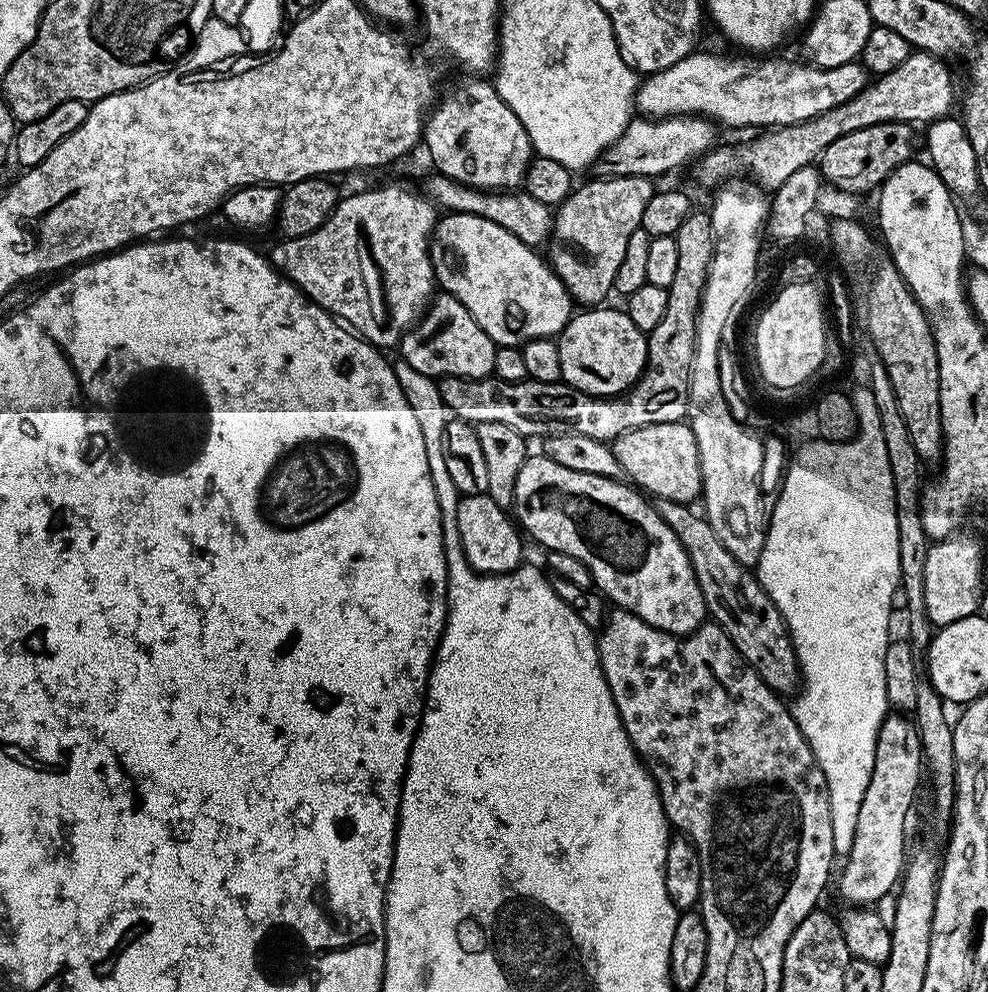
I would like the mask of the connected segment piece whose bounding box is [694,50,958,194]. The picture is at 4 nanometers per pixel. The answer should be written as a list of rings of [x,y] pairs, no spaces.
[[[913,50],[906,58],[906,62],[902,62],[902,66],[898,66],[898,70],[890,70],[890,74],[875,77],[868,87],[856,94],[854,98],[850,98],[850,102],[842,102],[838,106],[818,114],[813,120],[804,120],[800,124],[785,124],[773,127],[771,130],[761,131],[759,134],[753,135],[756,137],[746,141],[745,144],[736,144],[733,148],[717,146],[711,152],[705,152],[694,164],[696,180],[704,188],[713,187],[712,189],[715,189],[727,181],[724,179],[731,172],[744,171],[757,184],[753,184],[757,189],[772,194],[786,182],[786,178],[789,178],[790,174],[801,170],[802,167],[813,165],[824,153],[826,146],[830,146],[830,142],[842,138],[842,134],[854,134],[854,130],[866,130],[866,126],[878,126],[882,122],[902,122],[913,126],[919,126],[919,124],[927,126],[934,120],[947,117],[953,111],[951,110],[952,103],[955,100],[957,103],[958,92],[956,96],[956,84],[952,81],[952,72],[944,63],[945,61],[941,57],[932,56],[929,52]]]

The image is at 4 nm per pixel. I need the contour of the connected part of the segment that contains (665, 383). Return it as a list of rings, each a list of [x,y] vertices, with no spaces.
[[[693,210],[675,234],[678,246],[678,274],[668,289],[666,314],[662,322],[647,333],[648,363],[640,379],[618,396],[592,396],[563,382],[551,384],[526,379],[506,382],[495,378],[471,380],[461,376],[439,377],[442,402],[455,419],[467,420],[475,426],[482,422],[502,422],[514,426],[526,438],[547,438],[558,434],[586,434],[611,442],[635,428],[654,426],[662,422],[681,422],[688,414],[688,383],[690,362],[696,345],[696,314],[700,296],[708,281],[708,264],[714,258],[714,226],[707,211]]]

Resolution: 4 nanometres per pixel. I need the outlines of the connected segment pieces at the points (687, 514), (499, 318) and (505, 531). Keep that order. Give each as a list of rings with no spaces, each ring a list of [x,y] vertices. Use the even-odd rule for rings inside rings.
[[[657,499],[655,505],[670,530],[674,530],[678,542],[682,542],[690,558],[690,566],[694,566],[694,578],[698,578],[708,616],[722,630],[726,630],[742,658],[759,674],[762,682],[766,682],[768,688],[781,698],[791,697],[802,681],[796,651],[778,606],[774,606],[755,575],[745,565],[739,564],[726,546],[722,546],[722,538],[714,534],[714,526],[710,526],[708,519],[697,509],[696,513],[695,507],[661,499]]]
[[[461,212],[441,215],[432,231],[428,253],[437,285],[458,298],[466,310],[470,310],[474,322],[486,330],[486,334],[497,346],[515,348],[534,338],[559,337],[574,315],[572,295],[546,263],[545,257],[537,249],[526,246],[526,242],[514,238],[510,230],[502,230],[498,222],[490,222],[490,218],[478,218],[478,214]]]
[[[487,494],[460,496],[454,504],[455,512],[454,532],[460,536],[460,544],[464,548],[468,564],[475,572],[498,576],[501,572],[513,572],[521,567],[525,559],[523,558],[524,544],[520,541],[521,529],[510,519],[509,513],[500,508],[498,502],[494,502],[494,498],[490,498]],[[508,516],[510,521],[508,521]]]

